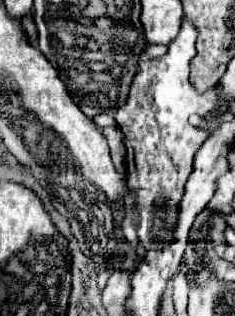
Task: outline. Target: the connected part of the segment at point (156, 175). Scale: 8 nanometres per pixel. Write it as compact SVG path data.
M184 18L180 34L168 44L168 52L160 58L154 60L140 60L140 70L136 72L126 104L118 108L116 112L116 124L124 134L124 144L126 144L126 182L128 188L136 194L136 210L138 210L138 238L140 246L146 250L166 246L172 242L172 230L176 226L176 206L180 202L180 194L184 194L184 182L188 174L192 172L192 158L196 150L204 144L204 134L196 130L194 126L188 124L190 114L208 114L212 106L216 106L216 90L212 88L204 94L196 92L192 84L188 82L188 70L190 70L190 60L196 56L196 36L198 30L192 20Z

